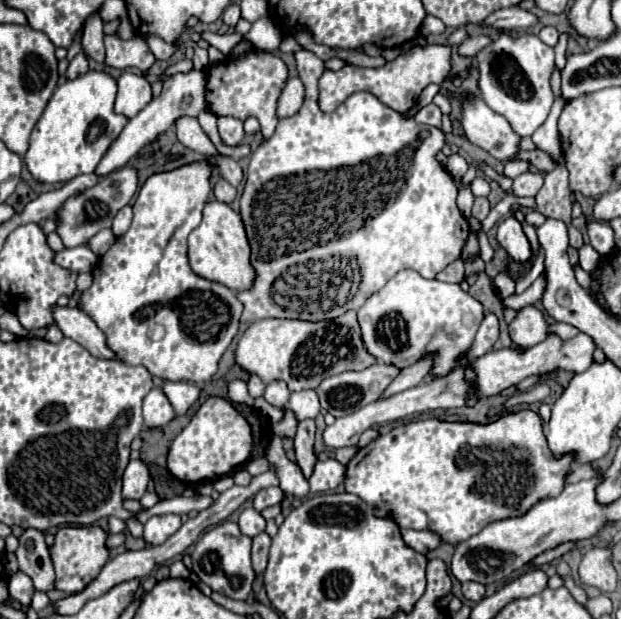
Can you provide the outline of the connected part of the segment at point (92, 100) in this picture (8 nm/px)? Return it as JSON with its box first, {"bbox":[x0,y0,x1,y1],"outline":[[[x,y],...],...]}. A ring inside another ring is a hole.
{"bbox":[25,70,127,182],"outline":[[[89,70],[75,78],[75,82],[67,80],[57,86],[31,134],[31,146],[25,154],[29,172],[41,182],[69,182],[79,174],[95,172],[103,154],[127,124],[127,118],[113,110],[115,94],[117,80],[97,70]]]}

